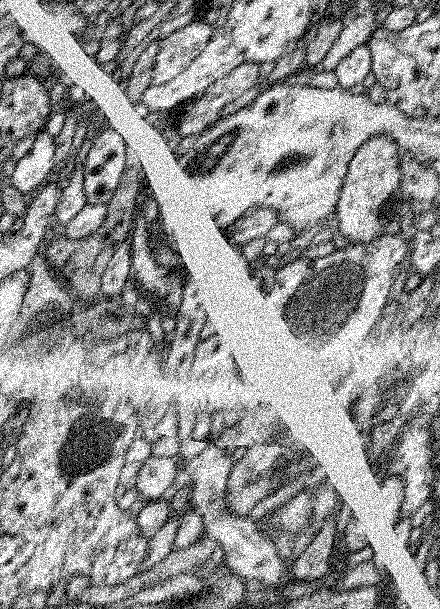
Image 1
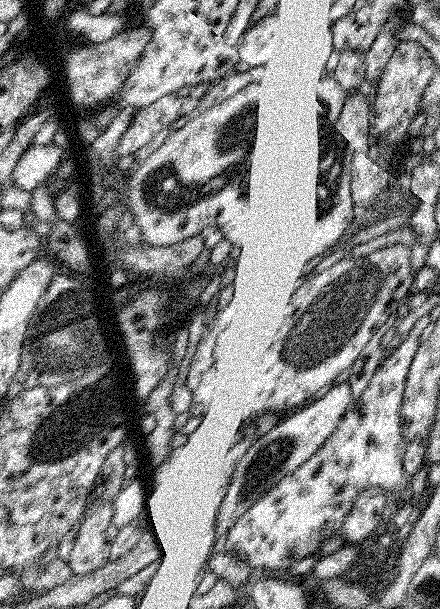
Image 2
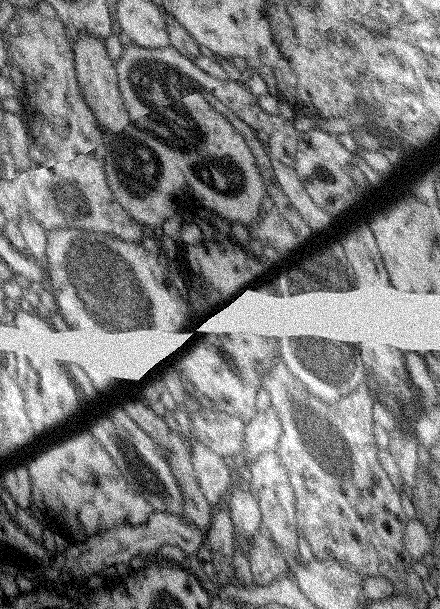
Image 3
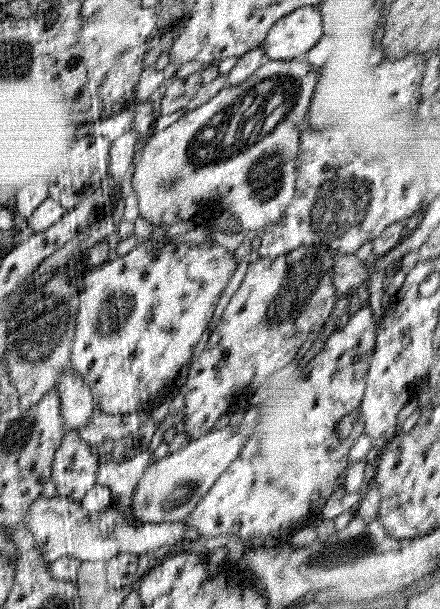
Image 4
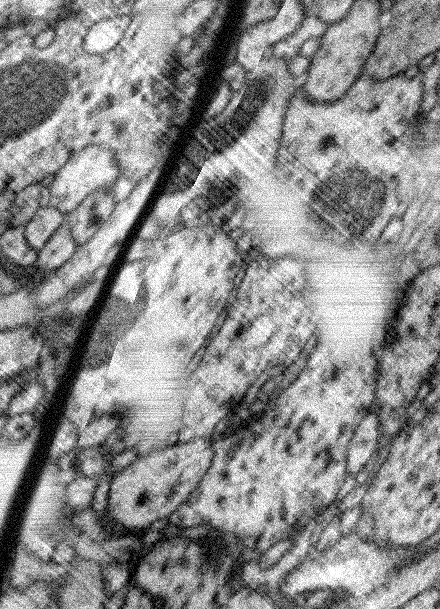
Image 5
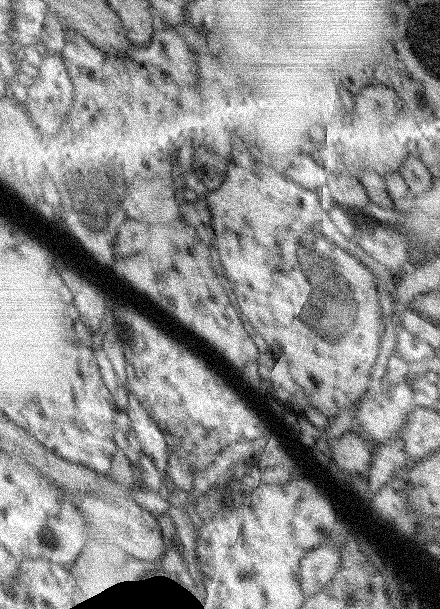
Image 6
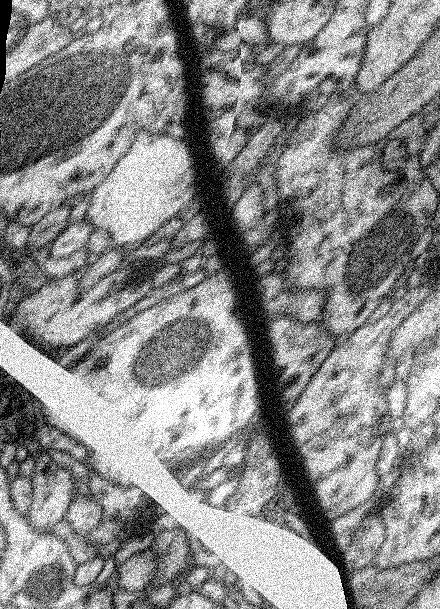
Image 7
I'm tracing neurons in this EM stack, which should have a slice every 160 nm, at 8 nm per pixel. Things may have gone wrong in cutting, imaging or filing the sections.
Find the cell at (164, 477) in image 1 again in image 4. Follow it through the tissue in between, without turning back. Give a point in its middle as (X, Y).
(78, 404)

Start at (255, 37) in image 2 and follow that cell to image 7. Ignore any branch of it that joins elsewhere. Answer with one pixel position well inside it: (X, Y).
(296, 21)

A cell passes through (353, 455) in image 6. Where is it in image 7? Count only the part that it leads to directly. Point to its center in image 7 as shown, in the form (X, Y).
(85, 514)

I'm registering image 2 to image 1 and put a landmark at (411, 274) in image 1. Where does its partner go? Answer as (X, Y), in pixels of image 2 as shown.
(427, 271)

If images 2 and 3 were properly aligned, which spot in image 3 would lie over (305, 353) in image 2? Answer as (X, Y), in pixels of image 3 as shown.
(131, 325)

